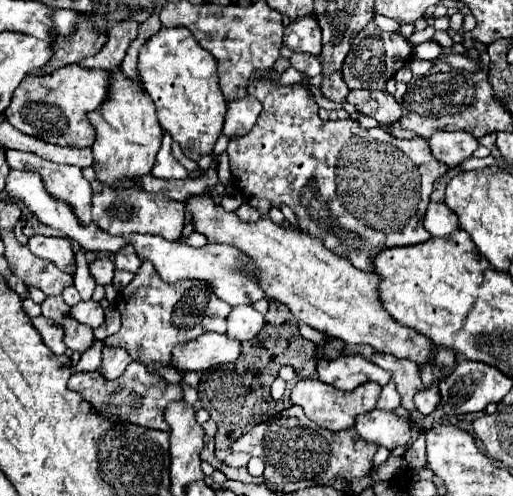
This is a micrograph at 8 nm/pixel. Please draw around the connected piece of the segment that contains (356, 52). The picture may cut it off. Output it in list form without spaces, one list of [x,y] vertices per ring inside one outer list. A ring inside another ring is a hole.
[[[370,21],[370,25],[366,25],[366,29],[362,29],[352,41],[352,47],[342,65],[342,77],[350,91],[384,89],[386,81],[392,79],[412,59],[412,55],[414,53],[408,39],[404,39],[400,33],[386,33],[374,21]]]

